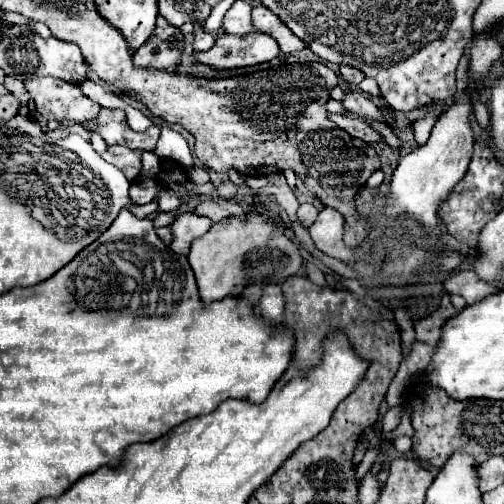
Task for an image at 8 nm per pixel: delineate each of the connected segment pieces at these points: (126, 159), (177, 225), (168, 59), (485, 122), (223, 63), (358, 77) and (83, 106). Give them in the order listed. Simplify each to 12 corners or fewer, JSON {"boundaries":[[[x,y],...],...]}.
{"boundaries":[[[109,147],[113,163],[129,181],[141,171],[141,151]],[[191,211],[179,215],[171,249],[189,255],[191,243],[211,229],[213,221]],[[163,17],[137,49],[137,67],[169,69],[181,61],[183,33]],[[481,101],[475,103],[479,127],[489,129],[489,113]],[[223,33],[195,61],[239,69],[271,61],[279,45],[265,33]],[[341,65],[343,79],[349,85],[359,85],[365,79],[363,71]],[[55,77],[25,81],[29,111],[49,121],[83,123],[99,105]]]}

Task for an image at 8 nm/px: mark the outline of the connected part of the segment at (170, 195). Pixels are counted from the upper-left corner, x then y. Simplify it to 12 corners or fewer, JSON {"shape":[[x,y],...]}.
{"shape":[[161,189],[159,211],[179,211],[181,201],[171,189]]}

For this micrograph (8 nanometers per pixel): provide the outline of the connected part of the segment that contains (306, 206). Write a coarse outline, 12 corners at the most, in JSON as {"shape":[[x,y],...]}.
{"shape":[[311,203],[297,209],[297,219],[303,227],[313,225],[319,211]]}

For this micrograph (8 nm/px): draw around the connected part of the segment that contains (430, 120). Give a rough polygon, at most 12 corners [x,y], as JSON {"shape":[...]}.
{"shape":[[437,115],[413,123],[417,145],[429,139]]}

